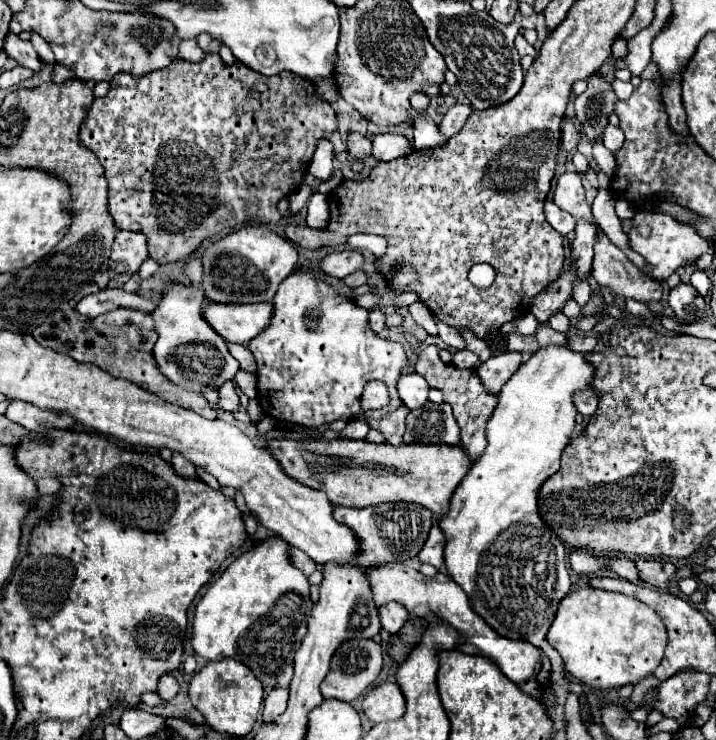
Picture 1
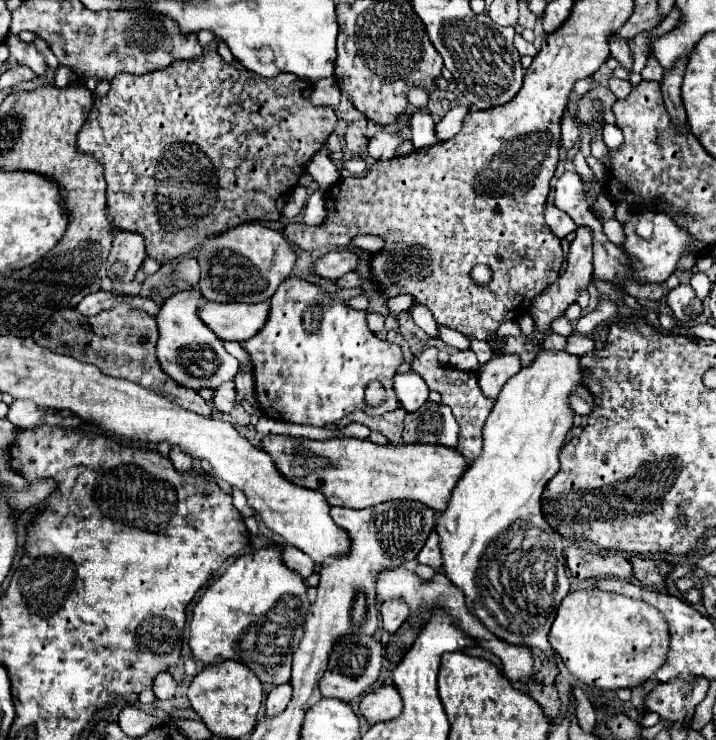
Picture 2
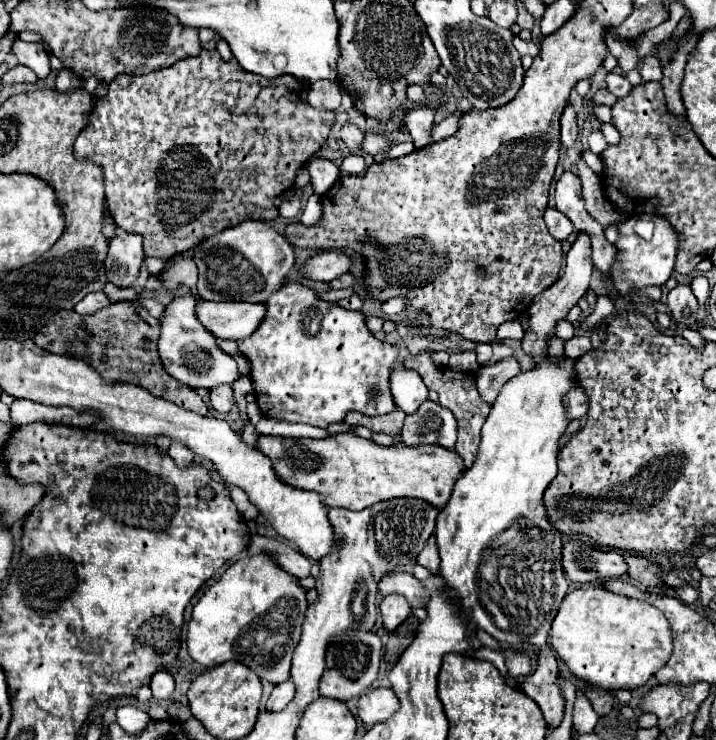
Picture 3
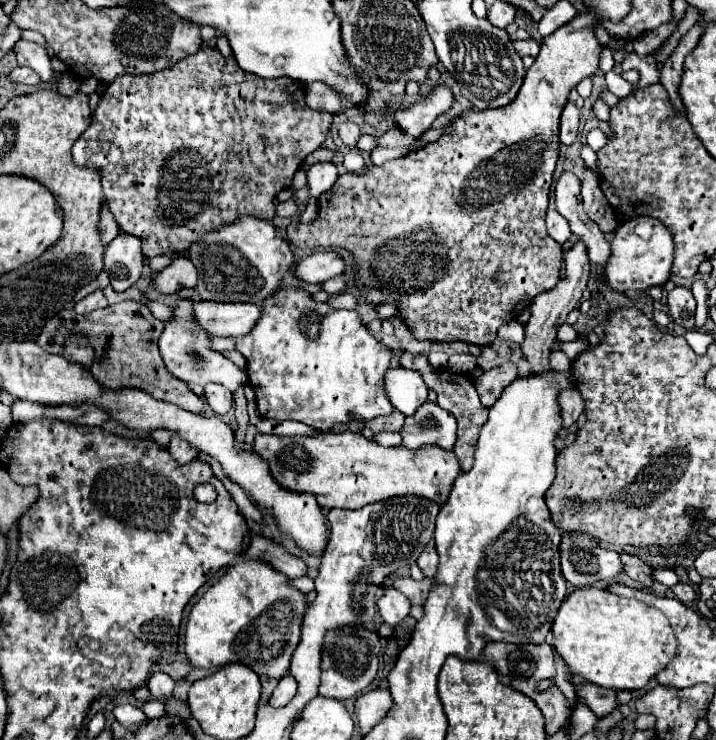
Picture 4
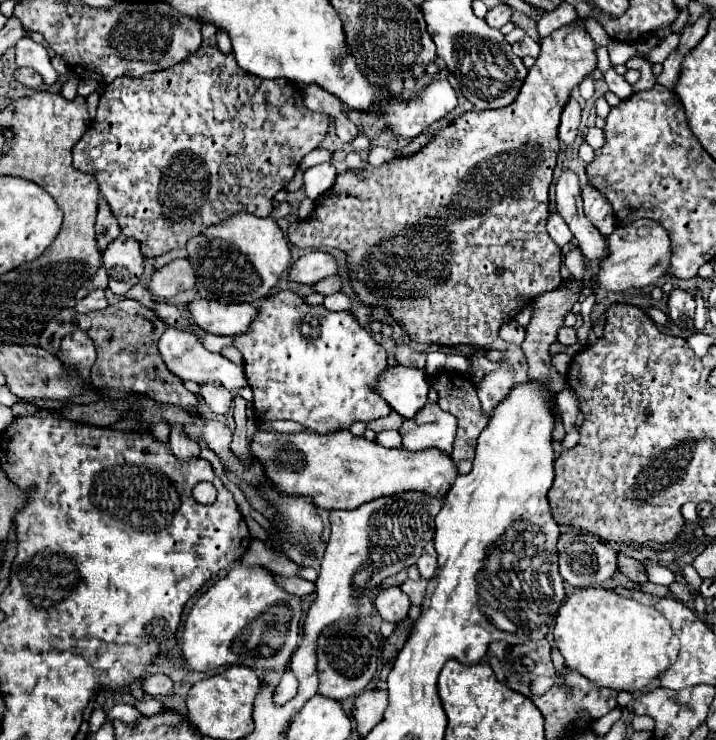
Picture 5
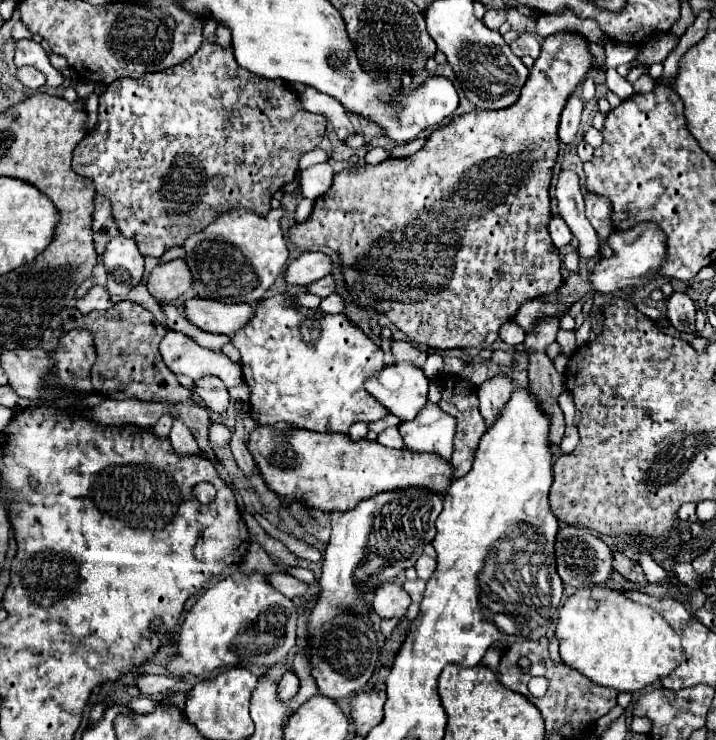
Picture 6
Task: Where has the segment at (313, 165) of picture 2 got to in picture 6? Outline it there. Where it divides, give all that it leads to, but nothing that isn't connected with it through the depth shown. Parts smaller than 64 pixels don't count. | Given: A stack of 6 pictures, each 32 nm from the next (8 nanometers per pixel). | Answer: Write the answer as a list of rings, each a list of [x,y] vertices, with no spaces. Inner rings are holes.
[[[326,162],[308,166],[306,170],[298,172],[298,184],[300,184],[298,190],[304,198],[316,200],[322,192],[326,192],[330,188],[332,176],[334,176],[334,170]]]

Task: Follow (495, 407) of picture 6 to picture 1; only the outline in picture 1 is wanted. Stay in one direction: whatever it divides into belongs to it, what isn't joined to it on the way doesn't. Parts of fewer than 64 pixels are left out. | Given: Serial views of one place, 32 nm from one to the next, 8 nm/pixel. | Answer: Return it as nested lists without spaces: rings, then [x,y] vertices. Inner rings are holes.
[[[502,352],[480,364],[476,372],[484,382],[484,388],[492,394],[498,394],[500,388],[508,382],[508,378],[516,372],[516,368],[520,368],[520,364],[522,356],[518,352]]]

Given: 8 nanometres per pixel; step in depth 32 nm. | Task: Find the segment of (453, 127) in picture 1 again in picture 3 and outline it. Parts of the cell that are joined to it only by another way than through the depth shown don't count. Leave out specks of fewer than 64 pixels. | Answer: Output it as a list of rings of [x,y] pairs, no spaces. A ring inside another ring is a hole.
[[[462,112],[450,114],[450,116],[448,116],[444,122],[440,122],[438,126],[434,126],[434,128],[432,128],[432,140],[434,140],[434,142],[438,142],[438,140],[444,140],[444,138],[448,138],[448,136],[456,134],[460,116],[462,116]]]

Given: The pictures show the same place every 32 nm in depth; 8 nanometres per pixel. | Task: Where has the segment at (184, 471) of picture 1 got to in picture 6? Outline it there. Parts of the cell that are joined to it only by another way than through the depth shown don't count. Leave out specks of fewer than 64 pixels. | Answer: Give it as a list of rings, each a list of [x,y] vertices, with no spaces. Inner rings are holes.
[[[174,422],[172,430],[170,430],[170,442],[172,442],[172,448],[180,454],[200,454],[200,448],[192,436],[192,432],[182,424],[182,422]]]

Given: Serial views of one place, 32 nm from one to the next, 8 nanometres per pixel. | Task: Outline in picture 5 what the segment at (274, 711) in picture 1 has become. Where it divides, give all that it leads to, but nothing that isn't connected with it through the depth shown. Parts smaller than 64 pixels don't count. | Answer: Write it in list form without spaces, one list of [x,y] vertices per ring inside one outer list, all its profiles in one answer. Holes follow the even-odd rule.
[[[286,670],[282,680],[280,680],[280,684],[276,686],[274,702],[276,704],[286,704],[288,700],[292,700],[296,696],[296,692],[298,692],[298,680],[296,680],[296,676],[290,670]]]

